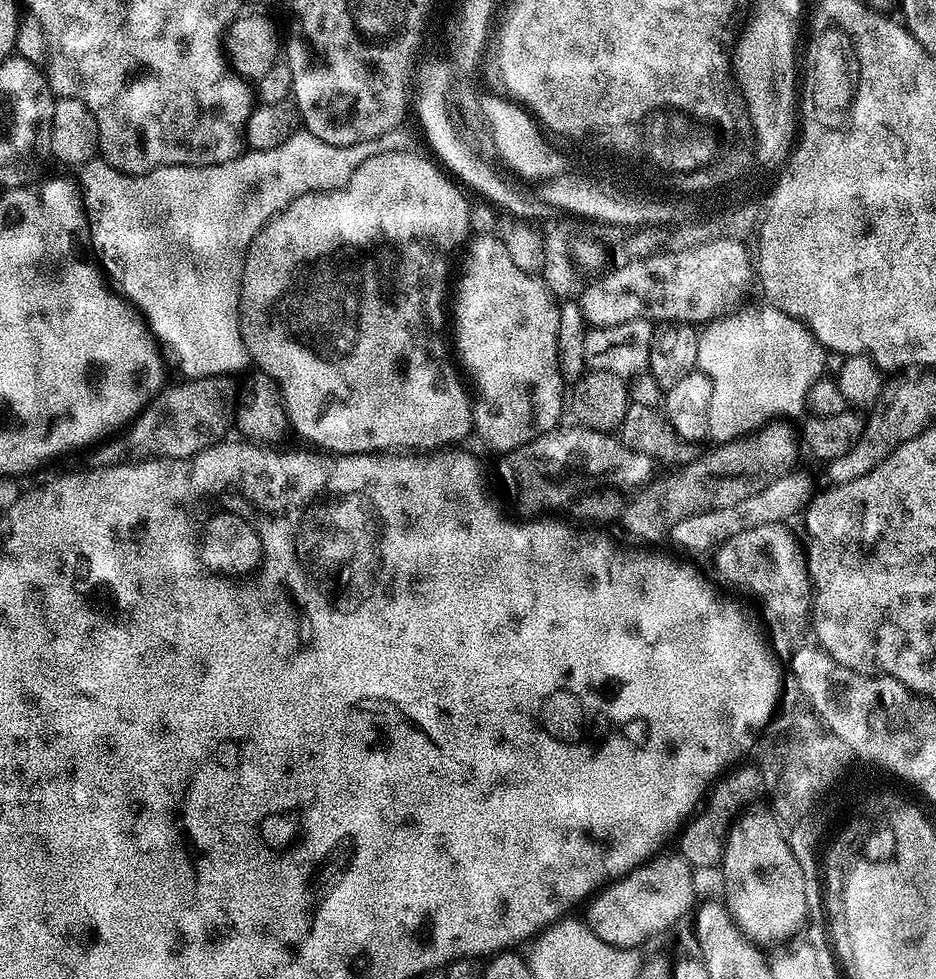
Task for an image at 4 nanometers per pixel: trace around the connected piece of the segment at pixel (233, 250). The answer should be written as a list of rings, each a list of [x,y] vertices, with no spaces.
[[[398,127],[390,134],[382,134],[382,138],[374,138],[370,142],[358,142],[354,146],[330,146],[330,142],[322,142],[322,138],[314,138],[314,134],[298,130],[294,134],[290,134],[290,138],[286,138],[286,142],[282,142],[282,146],[274,146],[274,150],[258,150],[257,152],[245,150],[230,162],[211,164],[210,166],[166,166],[144,172],[141,176],[132,176],[129,172],[119,172],[117,168],[112,168],[102,158],[92,160],[79,169],[80,192],[84,195],[82,212],[83,215],[84,212],[88,215],[88,232],[92,235],[92,248],[96,251],[97,258],[100,259],[99,267],[108,280],[112,279],[113,286],[117,288],[115,291],[139,313],[147,331],[153,337],[156,335],[168,347],[168,352],[172,355],[177,370],[183,375],[181,377],[198,380],[207,376],[231,377],[232,372],[241,371],[240,373],[243,373],[249,367],[250,361],[240,329],[240,283],[244,277],[244,263],[256,235],[279,212],[286,210],[286,206],[290,206],[290,202],[302,198],[302,194],[329,192],[335,188],[346,186],[346,182],[350,182],[354,170],[358,170],[358,166],[362,166],[362,162],[366,162],[366,158],[374,158],[374,154],[386,154],[407,149],[409,147],[408,136],[404,131],[403,127]]]

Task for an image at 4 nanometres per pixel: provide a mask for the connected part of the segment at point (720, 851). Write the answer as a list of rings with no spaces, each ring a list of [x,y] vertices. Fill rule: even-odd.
[[[751,767],[740,768],[737,772],[729,771],[727,774],[721,775],[712,784],[699,811],[683,825],[682,831],[679,833],[681,836],[678,852],[692,865],[693,869],[712,868],[715,864],[717,867],[721,863],[724,855],[724,838],[727,836],[733,820],[741,811],[742,805],[740,803],[747,796],[761,795],[764,779],[759,767]]]

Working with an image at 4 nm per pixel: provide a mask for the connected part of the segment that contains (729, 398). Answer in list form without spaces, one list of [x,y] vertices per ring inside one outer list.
[[[771,306],[763,307],[764,308],[756,308],[753,312],[738,310],[731,316],[722,316],[719,320],[712,320],[699,329],[698,362],[696,366],[699,371],[706,374],[706,378],[710,380],[710,386],[712,387],[710,390],[710,430],[708,434],[716,444],[729,444],[733,440],[751,437],[753,434],[760,432],[765,426],[779,421],[779,416],[796,416],[800,411],[805,411],[810,390],[816,385],[817,380],[825,375],[824,356],[826,357],[826,349],[817,342],[814,338],[814,334],[808,327],[805,326],[801,320],[794,319],[793,316],[786,314],[782,310]]]

